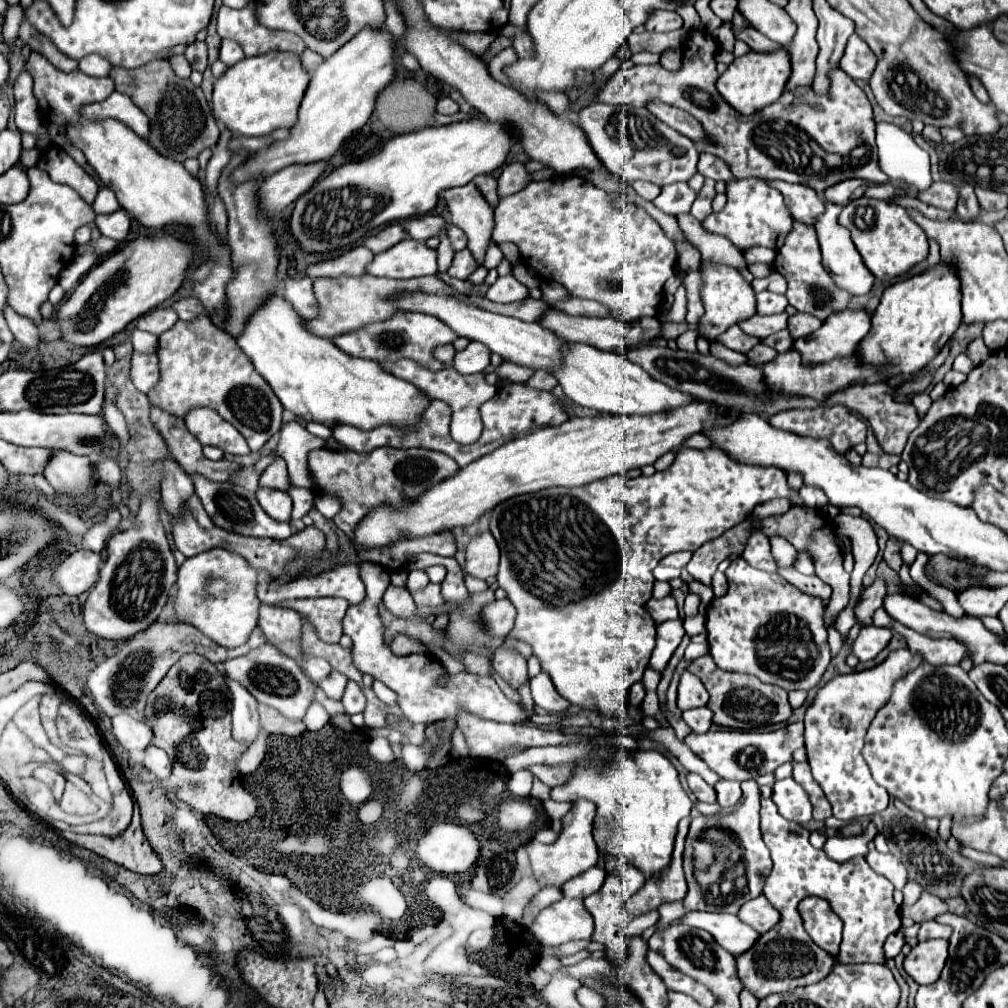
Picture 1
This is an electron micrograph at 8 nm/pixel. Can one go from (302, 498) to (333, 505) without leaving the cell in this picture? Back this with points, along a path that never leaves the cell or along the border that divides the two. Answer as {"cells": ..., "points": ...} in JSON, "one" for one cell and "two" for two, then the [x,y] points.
{"cells":"two","points":[[314,510],[315,498],[317,494]]}

